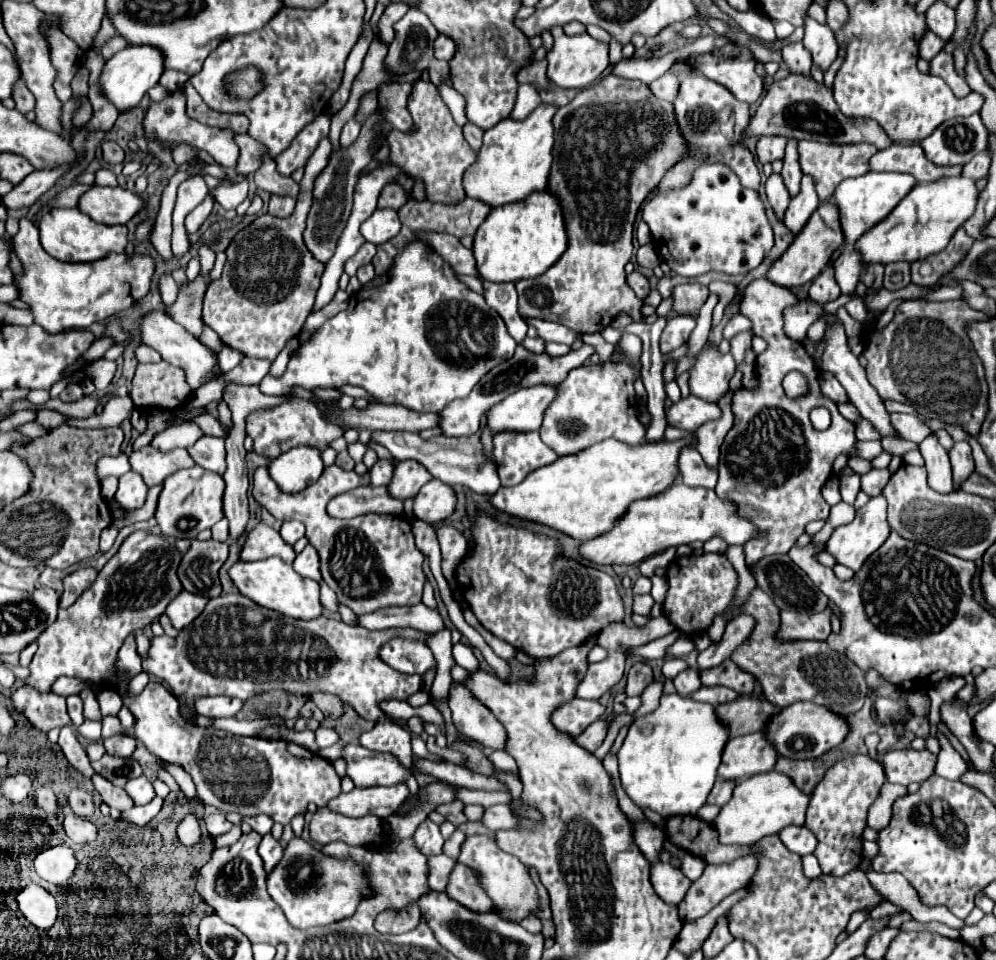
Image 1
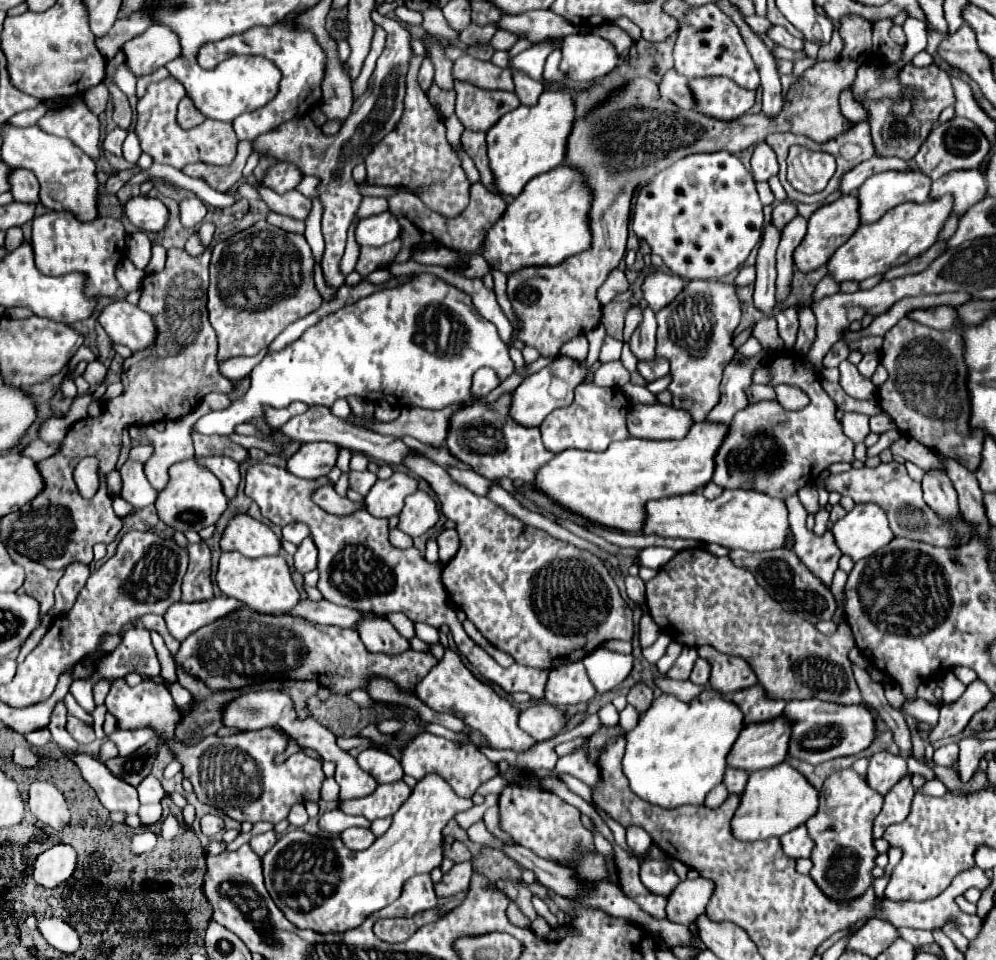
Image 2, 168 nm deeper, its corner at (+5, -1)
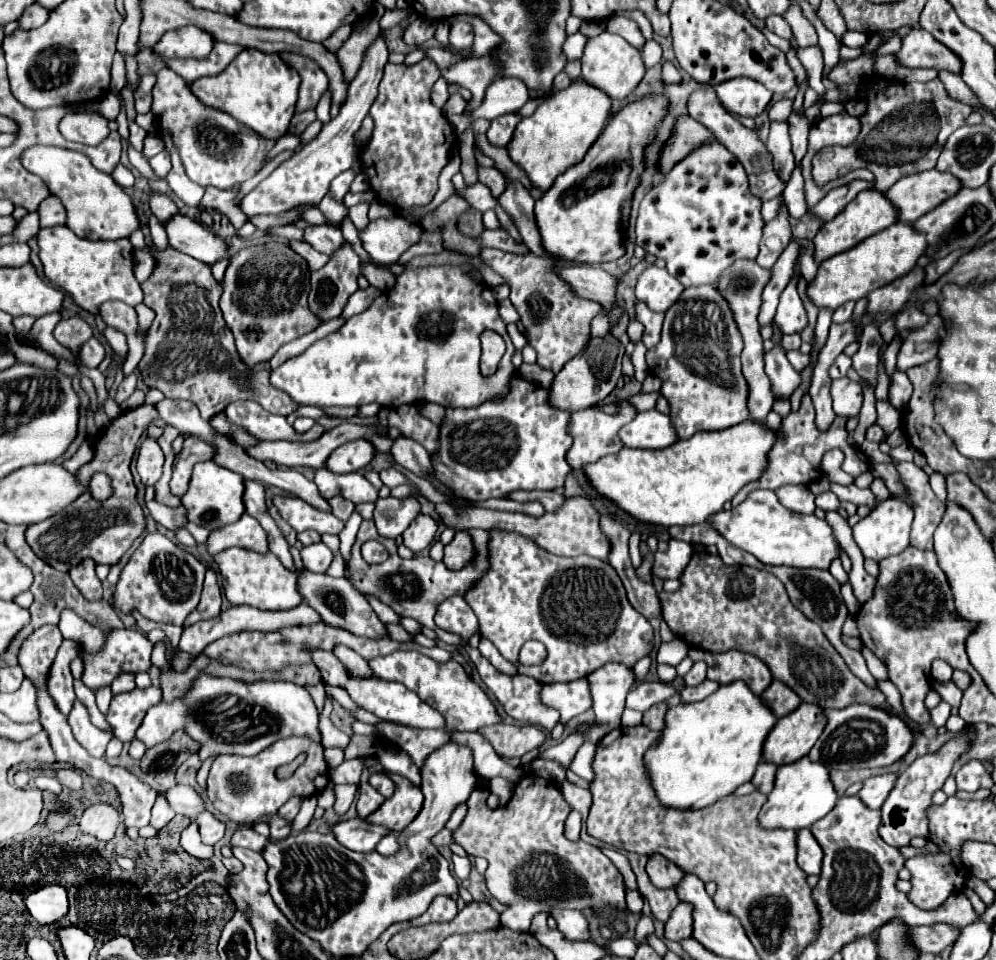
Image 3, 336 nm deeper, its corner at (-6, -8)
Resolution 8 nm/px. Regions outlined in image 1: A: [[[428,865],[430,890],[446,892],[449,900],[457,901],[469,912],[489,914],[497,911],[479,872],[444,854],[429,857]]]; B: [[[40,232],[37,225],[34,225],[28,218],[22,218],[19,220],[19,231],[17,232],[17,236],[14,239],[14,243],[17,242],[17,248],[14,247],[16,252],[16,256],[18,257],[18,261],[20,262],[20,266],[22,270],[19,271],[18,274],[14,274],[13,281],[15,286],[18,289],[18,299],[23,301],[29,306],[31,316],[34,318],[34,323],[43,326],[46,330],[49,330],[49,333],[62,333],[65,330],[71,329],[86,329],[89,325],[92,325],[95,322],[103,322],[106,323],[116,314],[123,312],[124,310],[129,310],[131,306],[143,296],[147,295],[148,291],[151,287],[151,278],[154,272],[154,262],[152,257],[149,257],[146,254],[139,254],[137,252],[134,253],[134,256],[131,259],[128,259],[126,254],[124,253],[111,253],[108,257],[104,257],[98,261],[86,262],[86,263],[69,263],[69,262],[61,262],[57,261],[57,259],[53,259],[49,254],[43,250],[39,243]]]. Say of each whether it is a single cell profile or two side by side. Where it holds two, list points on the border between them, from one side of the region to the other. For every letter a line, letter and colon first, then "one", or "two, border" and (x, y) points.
A: two, border (457, 861), (448, 877), (446, 891)
B: one

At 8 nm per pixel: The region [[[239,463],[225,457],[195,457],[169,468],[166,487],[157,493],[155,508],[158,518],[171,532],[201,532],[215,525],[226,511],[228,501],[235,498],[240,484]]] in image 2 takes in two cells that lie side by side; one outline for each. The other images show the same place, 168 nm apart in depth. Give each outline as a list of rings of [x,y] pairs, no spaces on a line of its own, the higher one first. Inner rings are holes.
[[[225,455],[215,457],[195,457],[195,462],[209,470],[220,480],[224,495],[233,499],[236,496],[240,484],[239,463],[225,457]]]
[[[195,458],[183,460],[169,468],[166,487],[157,493],[155,508],[158,518],[171,532],[201,532],[203,528],[215,525],[226,511],[229,498],[224,495],[222,484],[212,472],[199,466]]]

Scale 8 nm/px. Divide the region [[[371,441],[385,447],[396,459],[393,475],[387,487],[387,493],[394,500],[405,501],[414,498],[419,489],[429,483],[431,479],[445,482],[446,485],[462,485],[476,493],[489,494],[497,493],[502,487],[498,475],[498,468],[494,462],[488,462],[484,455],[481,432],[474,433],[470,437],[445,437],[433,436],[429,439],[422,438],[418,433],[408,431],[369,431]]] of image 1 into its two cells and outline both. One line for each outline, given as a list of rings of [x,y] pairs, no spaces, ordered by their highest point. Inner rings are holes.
[[[372,430],[368,434],[371,441],[385,447],[396,461],[417,461],[417,464],[425,466],[430,476],[445,482],[446,485],[462,485],[463,488],[467,487],[476,493],[489,494],[489,496],[497,493],[497,490],[502,487],[496,464],[488,462],[484,455],[480,440],[481,432],[474,433],[470,437],[433,436],[429,439],[408,431]]]
[[[397,461],[393,468],[393,475],[387,487],[387,493],[394,500],[405,501],[414,498],[419,489],[433,479],[424,465],[417,464],[417,461]]]

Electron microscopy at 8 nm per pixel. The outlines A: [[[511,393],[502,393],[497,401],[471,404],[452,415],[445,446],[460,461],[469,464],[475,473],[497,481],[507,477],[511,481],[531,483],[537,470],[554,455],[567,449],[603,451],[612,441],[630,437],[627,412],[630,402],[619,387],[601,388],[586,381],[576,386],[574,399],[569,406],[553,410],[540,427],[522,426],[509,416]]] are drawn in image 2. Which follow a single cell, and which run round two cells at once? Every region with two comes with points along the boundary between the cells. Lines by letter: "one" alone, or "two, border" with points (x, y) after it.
A: two, border (539, 427), (541, 441), (554, 454)

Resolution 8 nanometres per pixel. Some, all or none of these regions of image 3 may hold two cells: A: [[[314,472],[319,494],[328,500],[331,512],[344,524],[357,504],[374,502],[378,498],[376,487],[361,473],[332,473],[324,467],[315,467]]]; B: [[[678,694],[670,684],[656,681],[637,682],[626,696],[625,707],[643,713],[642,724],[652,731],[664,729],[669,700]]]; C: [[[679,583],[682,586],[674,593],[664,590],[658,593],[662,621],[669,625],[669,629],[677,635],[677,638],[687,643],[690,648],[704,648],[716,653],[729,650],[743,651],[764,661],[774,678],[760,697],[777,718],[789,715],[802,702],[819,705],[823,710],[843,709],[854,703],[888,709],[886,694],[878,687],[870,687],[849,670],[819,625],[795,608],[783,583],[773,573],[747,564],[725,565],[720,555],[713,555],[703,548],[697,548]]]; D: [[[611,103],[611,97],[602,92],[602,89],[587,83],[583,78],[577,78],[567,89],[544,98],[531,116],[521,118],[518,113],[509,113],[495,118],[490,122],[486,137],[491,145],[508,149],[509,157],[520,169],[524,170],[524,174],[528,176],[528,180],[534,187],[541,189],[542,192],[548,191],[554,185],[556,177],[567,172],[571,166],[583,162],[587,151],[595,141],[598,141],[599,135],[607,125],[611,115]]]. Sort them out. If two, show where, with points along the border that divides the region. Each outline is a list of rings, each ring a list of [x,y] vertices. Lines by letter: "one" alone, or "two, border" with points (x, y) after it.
A: two, border (328, 500), (333, 496), (339, 495), (350, 500), (355, 505)
B: two, border (668, 702), (657, 702), (642, 712)
C: two, border (774, 678), (786, 684), (802, 701)
D: two, border (522, 118), (516, 124), (506, 146)

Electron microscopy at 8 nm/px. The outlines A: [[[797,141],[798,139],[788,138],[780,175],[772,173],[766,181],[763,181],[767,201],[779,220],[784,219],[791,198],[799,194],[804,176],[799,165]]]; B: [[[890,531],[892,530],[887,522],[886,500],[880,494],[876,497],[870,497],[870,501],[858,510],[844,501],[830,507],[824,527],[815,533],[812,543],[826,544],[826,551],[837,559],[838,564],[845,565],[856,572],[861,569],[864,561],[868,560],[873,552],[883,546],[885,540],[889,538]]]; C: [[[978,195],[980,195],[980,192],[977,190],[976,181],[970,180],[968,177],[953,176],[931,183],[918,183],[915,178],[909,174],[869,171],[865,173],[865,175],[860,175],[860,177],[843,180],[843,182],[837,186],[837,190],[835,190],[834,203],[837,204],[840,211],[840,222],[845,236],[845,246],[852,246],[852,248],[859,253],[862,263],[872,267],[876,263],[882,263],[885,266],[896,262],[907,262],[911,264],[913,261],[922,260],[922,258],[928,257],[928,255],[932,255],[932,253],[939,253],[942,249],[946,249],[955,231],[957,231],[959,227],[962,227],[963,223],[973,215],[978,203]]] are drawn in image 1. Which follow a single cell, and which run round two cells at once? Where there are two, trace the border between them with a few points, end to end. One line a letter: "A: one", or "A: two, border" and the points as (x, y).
A: two, border (780, 173), (781, 182), (790, 198)
B: two, border (856, 510), (853, 518), (847, 524), (841, 524), (832, 531), (826, 543)
C: two, border (918, 184), (880, 221), (866, 230), (851, 245)

